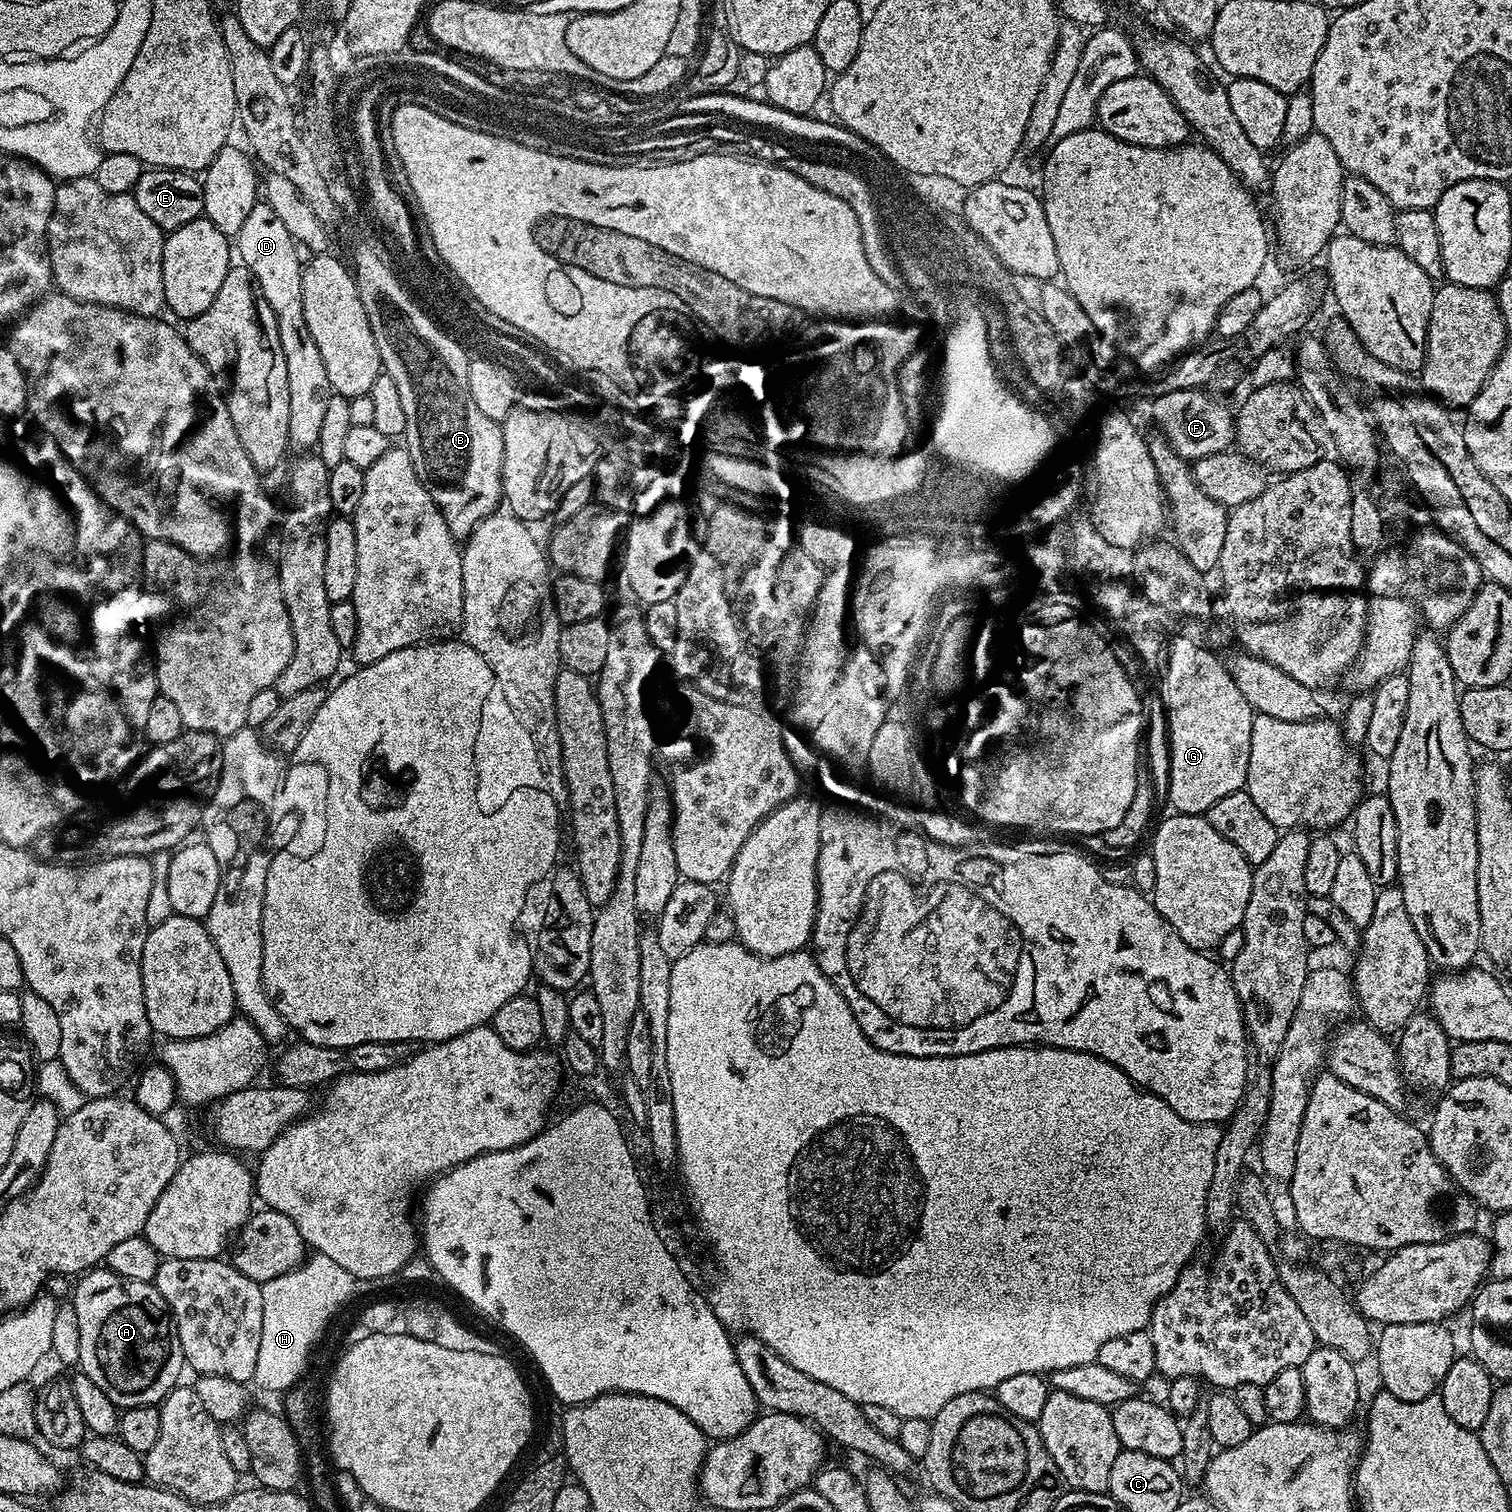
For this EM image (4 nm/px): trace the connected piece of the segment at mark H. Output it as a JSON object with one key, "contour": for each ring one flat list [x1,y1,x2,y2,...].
{"contour":[[312,1254,294,1270,260,1286,262,1290,262,1343,252,1380,268,1392,283,1394,305,1375,308,1355,336,1316,336,1311,356,1292,358,1281,338,1262]]}

